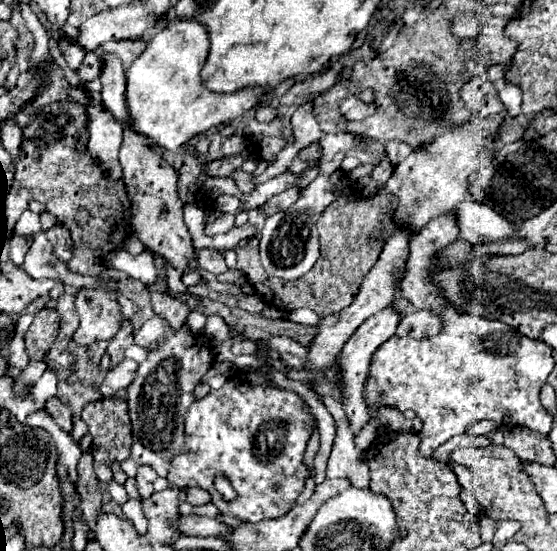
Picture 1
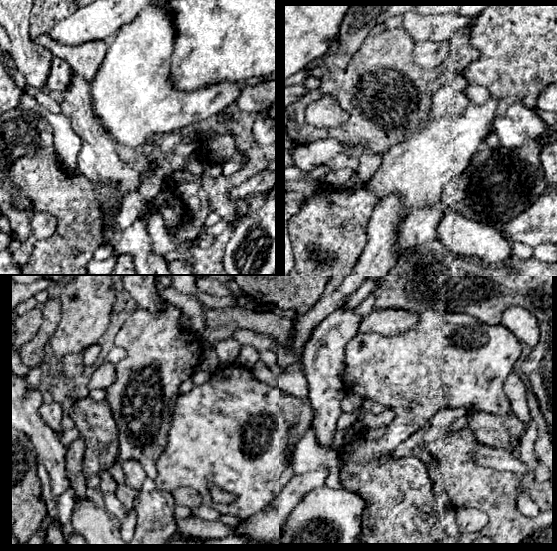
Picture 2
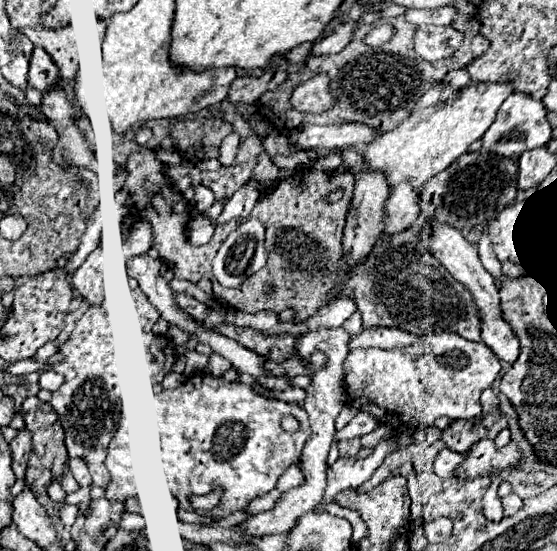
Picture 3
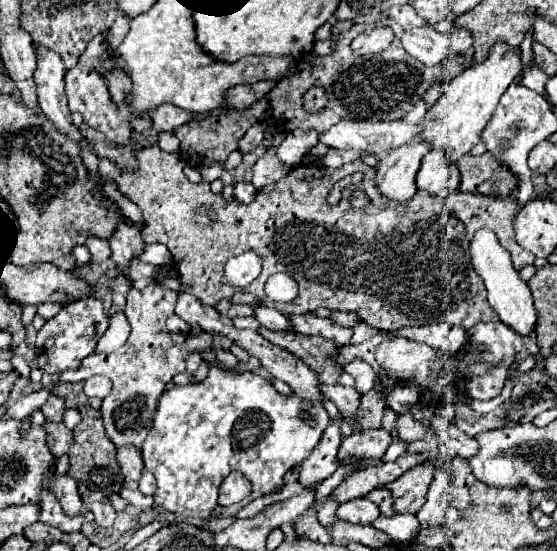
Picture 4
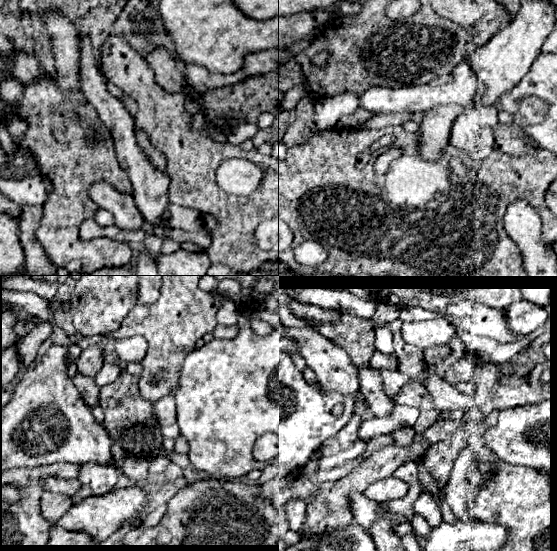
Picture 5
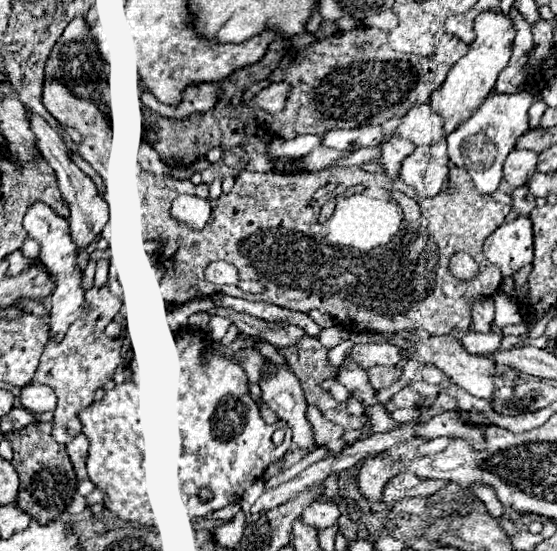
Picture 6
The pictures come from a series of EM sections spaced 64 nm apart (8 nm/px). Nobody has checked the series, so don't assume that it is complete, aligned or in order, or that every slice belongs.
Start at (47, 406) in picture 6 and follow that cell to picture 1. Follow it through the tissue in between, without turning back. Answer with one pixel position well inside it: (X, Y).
(122, 377)

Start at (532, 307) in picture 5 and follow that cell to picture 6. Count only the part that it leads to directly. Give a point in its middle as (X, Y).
(477, 343)

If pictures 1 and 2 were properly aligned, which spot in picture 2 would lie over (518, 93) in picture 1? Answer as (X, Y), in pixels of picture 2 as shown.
(489, 99)

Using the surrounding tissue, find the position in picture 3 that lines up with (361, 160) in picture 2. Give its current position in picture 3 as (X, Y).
(342, 149)

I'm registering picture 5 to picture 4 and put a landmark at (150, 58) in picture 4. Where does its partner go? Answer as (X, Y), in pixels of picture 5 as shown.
(180, 23)

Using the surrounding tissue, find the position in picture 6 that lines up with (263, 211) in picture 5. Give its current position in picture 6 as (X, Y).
(210, 251)

